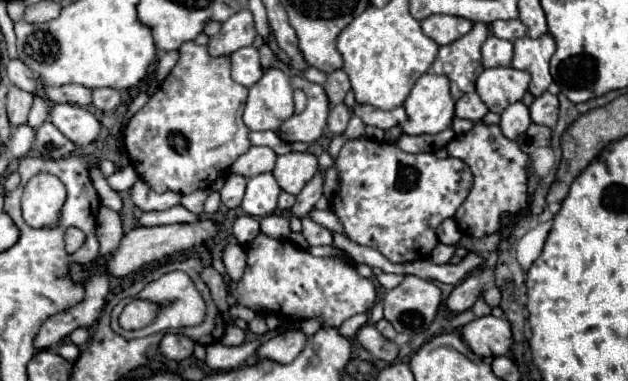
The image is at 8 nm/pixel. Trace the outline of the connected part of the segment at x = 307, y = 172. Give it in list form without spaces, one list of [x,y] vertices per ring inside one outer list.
[[[287,152],[277,158],[273,176],[285,192],[297,196],[303,186],[315,176],[317,166],[317,158],[309,152]]]

